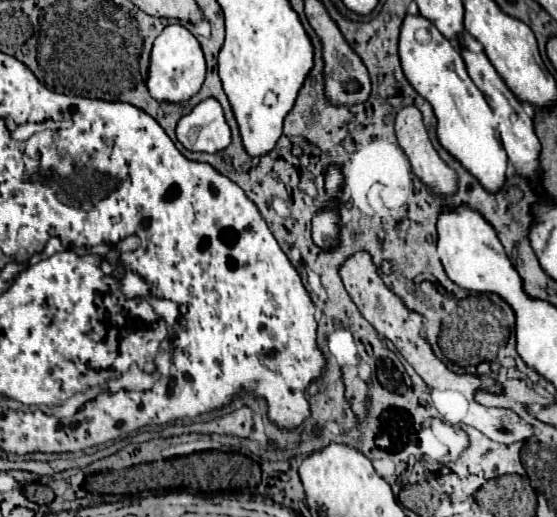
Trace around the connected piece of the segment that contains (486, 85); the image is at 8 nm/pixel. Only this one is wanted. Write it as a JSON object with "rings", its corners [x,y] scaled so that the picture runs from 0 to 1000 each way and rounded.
{"rings":[[[826,91],[826,106],[837,122],[837,137],[844,145],[844,153],[851,157],[851,164],[865,176],[865,184],[873,188],[880,211],[887,215],[890,230],[894,230],[894,253],[898,253],[898,269],[901,280],[912,296],[912,308],[919,311],[926,335],[944,338],[944,342],[962,342],[966,335],[966,296],[969,296],[969,273],[959,257],[955,246],[955,226],[941,219],[934,195],[923,188],[923,180],[912,172],[912,164],[901,157],[901,149],[890,141],[890,133],[883,130],[883,122],[876,118],[876,110],[869,103],[851,103],[840,99],[837,91]]]}

